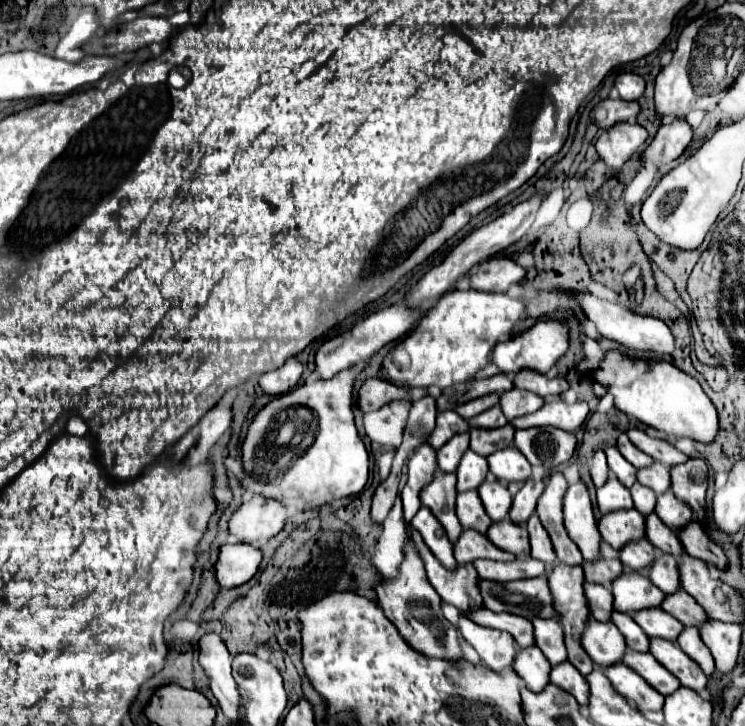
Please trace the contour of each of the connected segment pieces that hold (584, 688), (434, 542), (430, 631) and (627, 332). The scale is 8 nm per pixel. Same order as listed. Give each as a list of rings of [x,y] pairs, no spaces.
[[[565,660],[559,666],[553,666],[549,672],[549,682],[567,690],[569,694],[573,694],[581,706],[587,704],[589,686],[587,686],[585,678],[579,674],[579,670],[575,670],[575,666],[571,666],[571,662]]]
[[[421,506],[419,512],[415,514],[415,518],[411,520],[413,528],[419,530],[423,542],[429,546],[429,550],[435,554],[435,558],[449,570],[453,570],[457,566],[455,558],[453,558],[453,550],[451,550],[451,542],[443,530],[443,526],[439,524],[439,520],[431,514],[431,510],[427,510],[427,506]]]
[[[407,542],[407,554],[399,570],[399,578],[393,582],[381,582],[377,586],[377,596],[379,596],[379,606],[383,608],[385,616],[395,624],[403,640],[417,652],[431,656],[431,658],[441,658],[449,662],[463,660],[463,652],[457,640],[457,628],[443,616],[441,612],[441,598],[435,594],[433,586],[425,578],[423,562],[417,554],[417,550]]]
[[[579,294],[577,300],[579,300],[579,306],[583,308],[585,316],[597,326],[597,330],[601,332],[603,338],[613,340],[613,342],[625,346],[627,350],[635,350],[635,352],[657,352],[657,354],[671,354],[673,352],[675,338],[663,320],[633,314],[633,310],[623,308],[613,302],[607,302],[607,300],[599,300],[593,294]]]

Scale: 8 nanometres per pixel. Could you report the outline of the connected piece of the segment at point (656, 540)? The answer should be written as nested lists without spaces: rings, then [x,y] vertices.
[[[655,512],[645,516],[645,536],[661,552],[667,552],[673,556],[679,556],[683,552],[683,546],[681,546],[677,534],[673,530],[669,530],[667,526],[663,526],[663,522],[659,522],[659,516]]]

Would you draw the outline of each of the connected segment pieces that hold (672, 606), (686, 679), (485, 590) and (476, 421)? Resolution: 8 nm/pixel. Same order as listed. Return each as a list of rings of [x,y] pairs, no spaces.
[[[677,590],[675,594],[667,594],[663,602],[659,604],[661,610],[675,616],[685,626],[699,626],[703,624],[703,618],[707,618],[705,610],[691,598],[685,590]]]
[[[649,638],[649,652],[661,662],[673,676],[679,678],[681,686],[691,690],[701,690],[707,684],[707,676],[699,668],[695,660],[691,660],[675,642],[667,642],[665,638]]]
[[[545,576],[511,582],[479,580],[477,586],[483,598],[483,606],[493,612],[511,612],[523,618],[555,616]]]
[[[497,404],[497,406],[485,410],[483,414],[471,418],[469,424],[471,424],[471,426],[479,426],[479,428],[501,428],[501,426],[507,424],[507,418],[505,418],[505,414],[501,412],[501,408],[499,408],[499,404]]]

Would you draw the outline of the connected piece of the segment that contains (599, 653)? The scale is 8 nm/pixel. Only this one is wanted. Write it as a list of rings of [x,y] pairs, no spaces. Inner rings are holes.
[[[589,618],[581,634],[581,646],[597,666],[619,662],[625,654],[625,638],[611,622]]]

